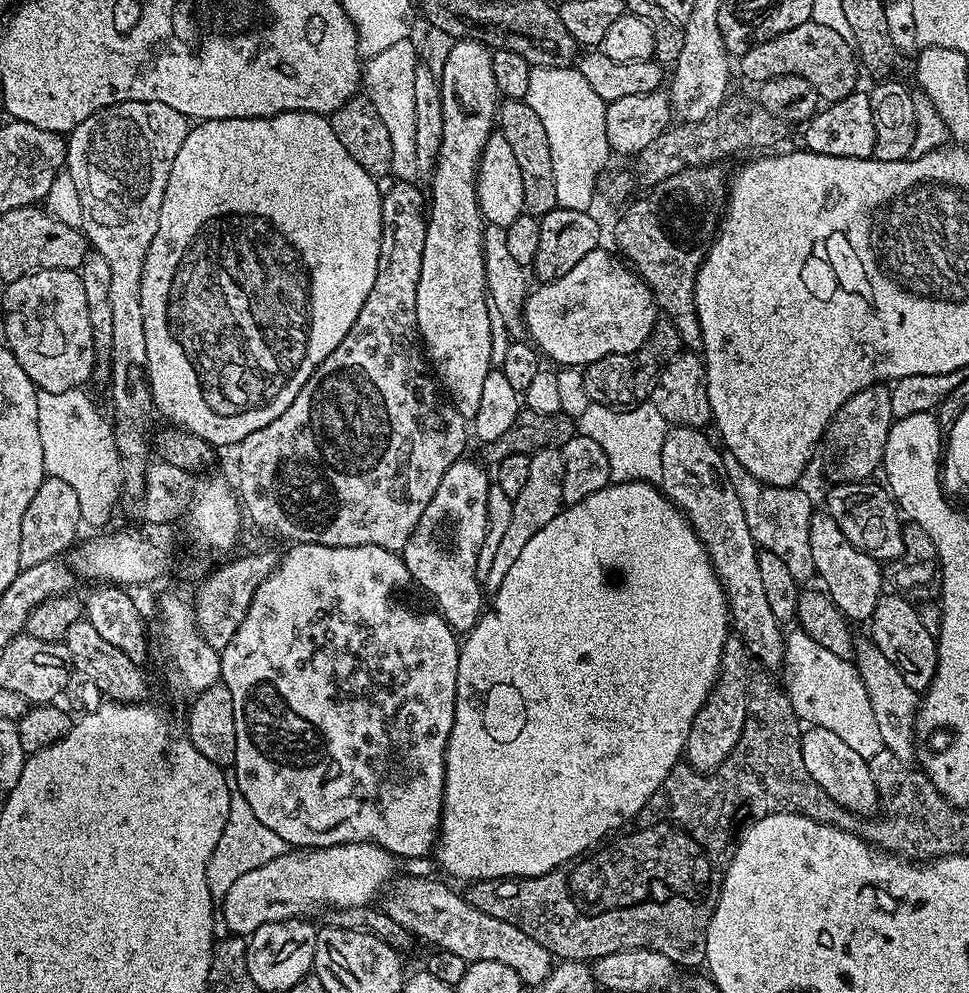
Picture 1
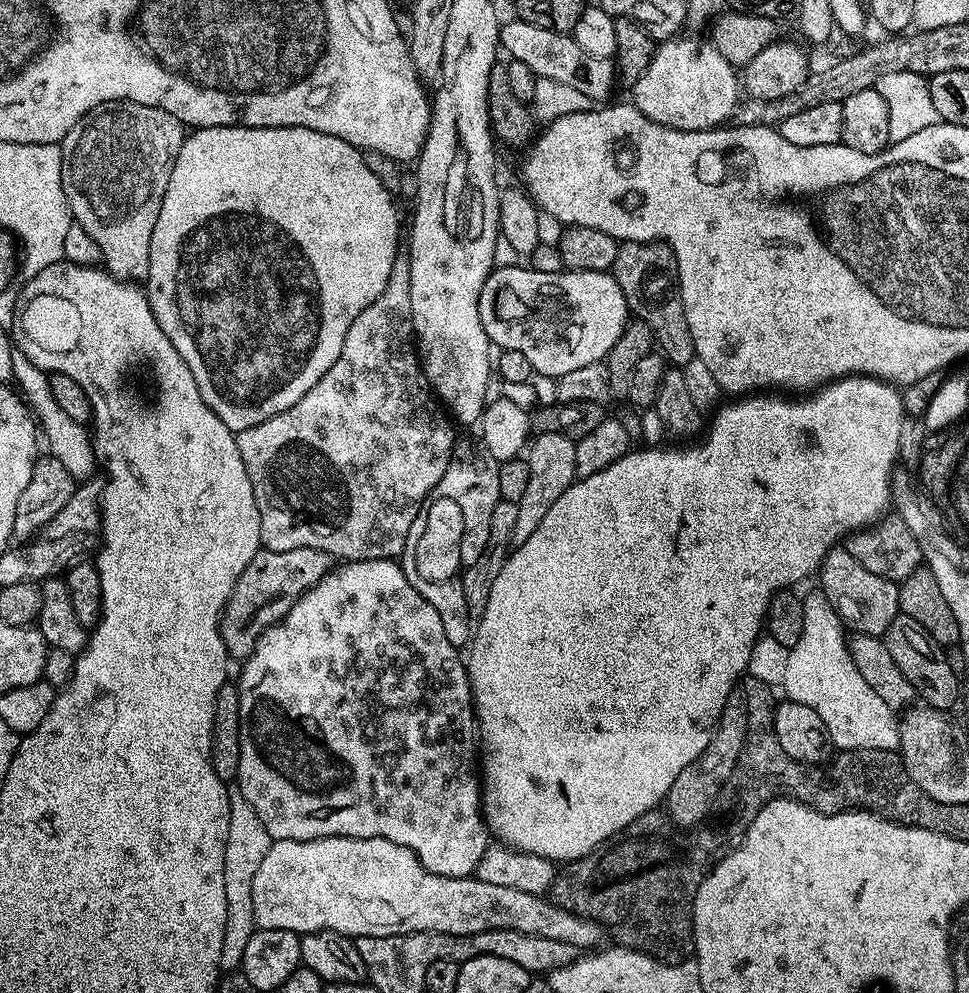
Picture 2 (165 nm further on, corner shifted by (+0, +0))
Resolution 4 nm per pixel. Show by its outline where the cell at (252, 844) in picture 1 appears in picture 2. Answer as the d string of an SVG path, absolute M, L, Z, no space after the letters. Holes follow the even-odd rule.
M229 787L230 798L230 830L226 834L226 854L224 855L224 877L226 878L226 934L222 938L220 963L225 969L236 970L241 967L246 946L250 938L258 931L254 918L254 902L252 901L252 883L254 874L258 874L258 865L266 858L266 850L270 850L273 838L258 822L258 814L240 794L239 787Z

